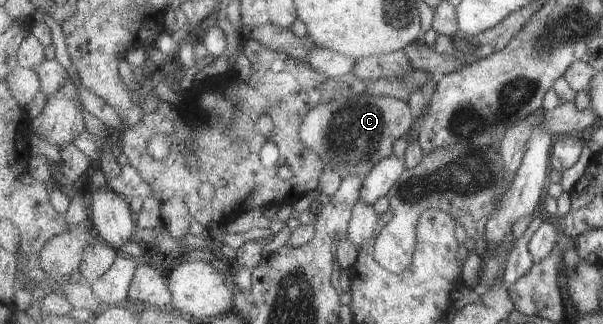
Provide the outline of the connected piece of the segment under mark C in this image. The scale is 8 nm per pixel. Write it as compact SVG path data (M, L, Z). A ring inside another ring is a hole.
M352 96L324 102L312 108L302 122L300 134L308 150L324 156L324 171L336 170L340 178L370 174L373 167L394 152L394 141L408 134L414 112L406 100L392 96Z

